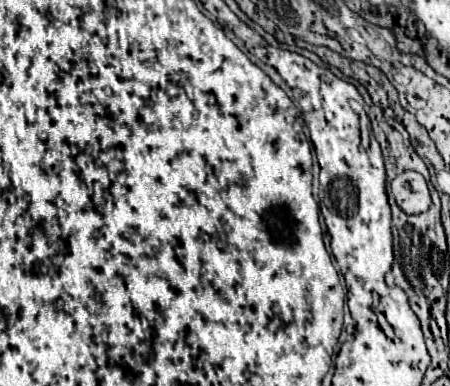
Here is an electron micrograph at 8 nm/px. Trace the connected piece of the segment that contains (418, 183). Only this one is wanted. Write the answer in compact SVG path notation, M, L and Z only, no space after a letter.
M406 170L392 180L392 196L406 214L426 212L430 206L430 192L422 174Z

